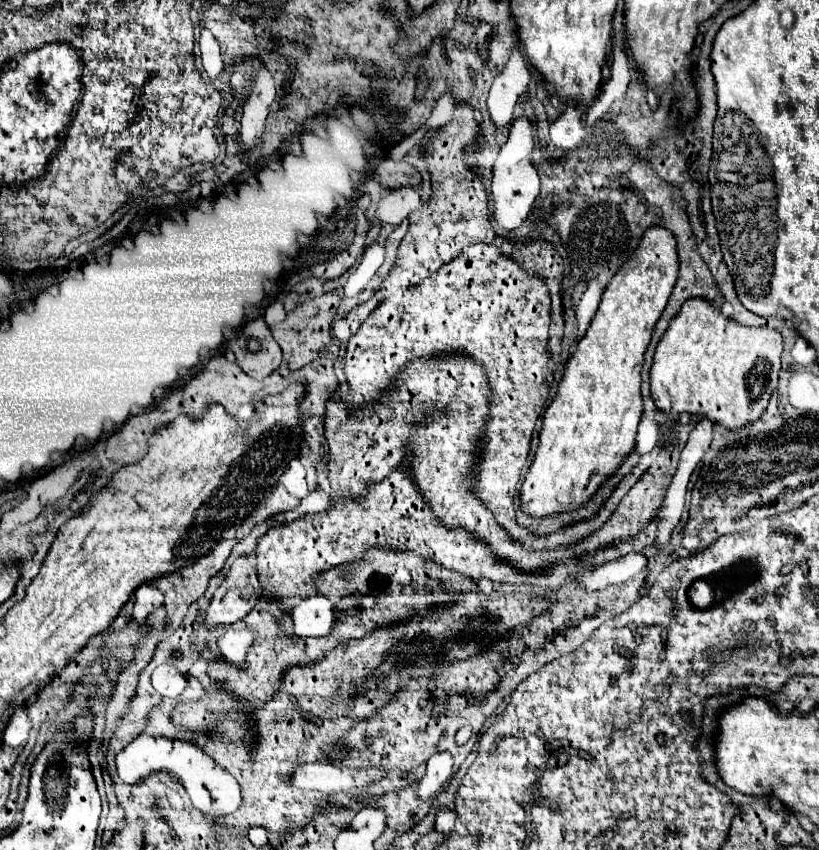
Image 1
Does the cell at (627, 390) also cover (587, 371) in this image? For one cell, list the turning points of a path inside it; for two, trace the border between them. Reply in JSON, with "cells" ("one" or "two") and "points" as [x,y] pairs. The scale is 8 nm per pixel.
{"cells":"one","points":[[620,385]]}

